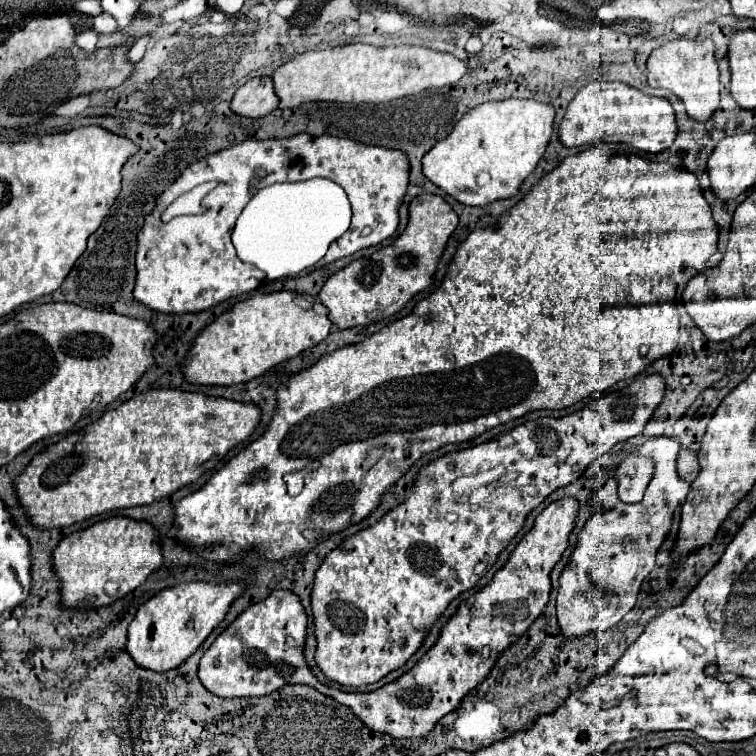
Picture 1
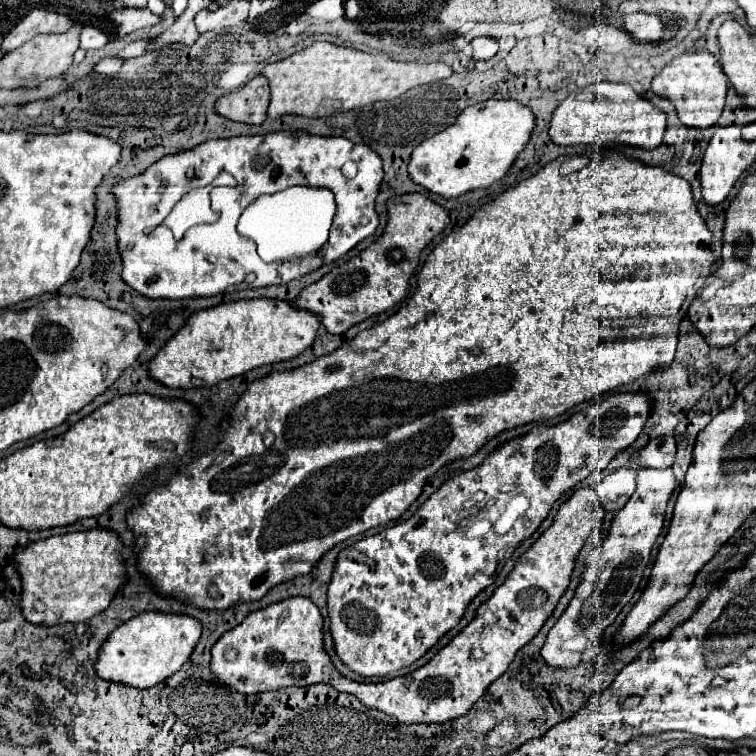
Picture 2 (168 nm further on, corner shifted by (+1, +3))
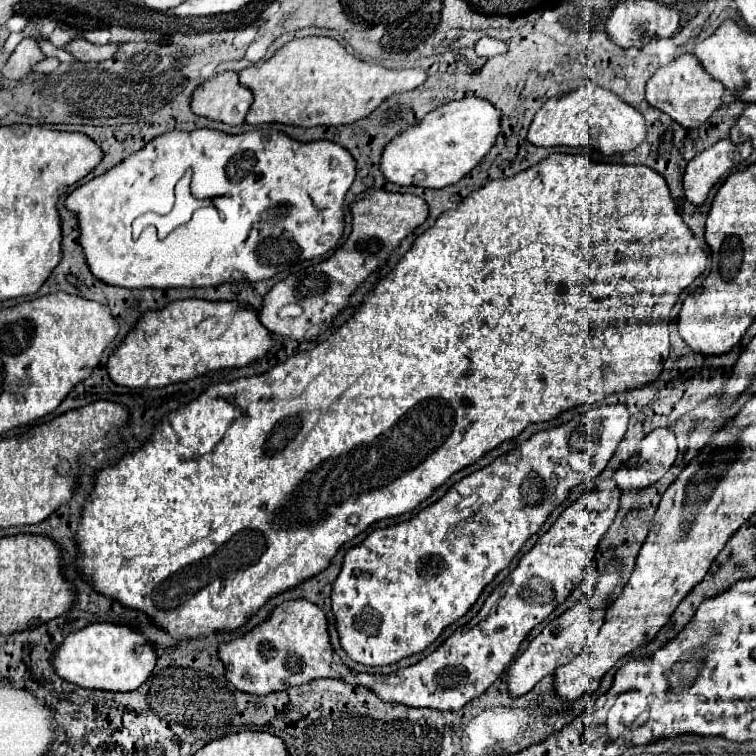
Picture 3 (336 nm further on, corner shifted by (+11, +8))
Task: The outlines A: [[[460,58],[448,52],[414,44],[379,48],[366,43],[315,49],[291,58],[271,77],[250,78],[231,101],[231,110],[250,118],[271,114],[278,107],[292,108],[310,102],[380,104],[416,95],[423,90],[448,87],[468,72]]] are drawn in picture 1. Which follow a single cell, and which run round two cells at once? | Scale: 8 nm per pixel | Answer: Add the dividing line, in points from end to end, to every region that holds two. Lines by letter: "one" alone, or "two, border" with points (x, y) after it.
A: two, border (271, 77), (273, 88), (279, 99), (279, 106)

